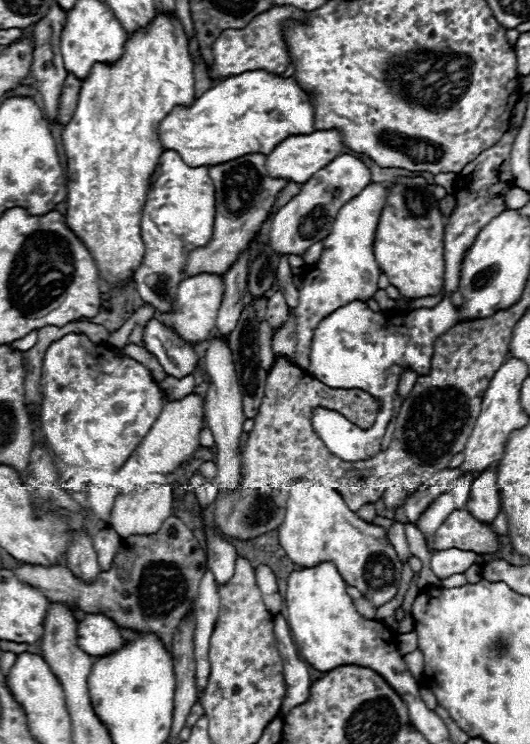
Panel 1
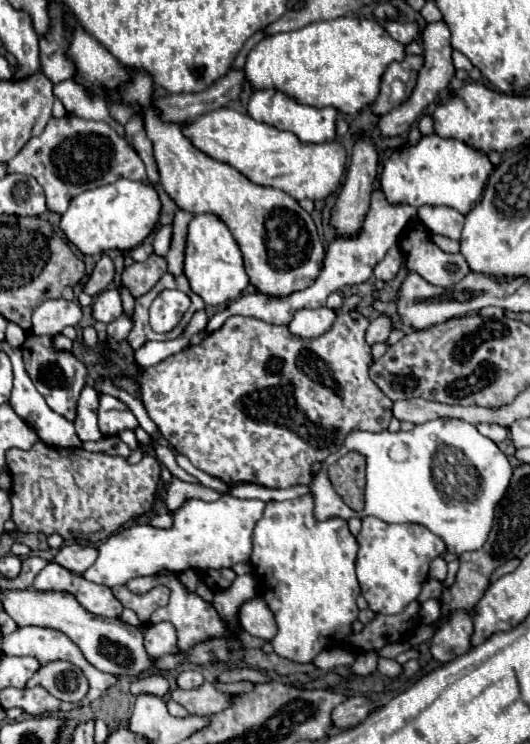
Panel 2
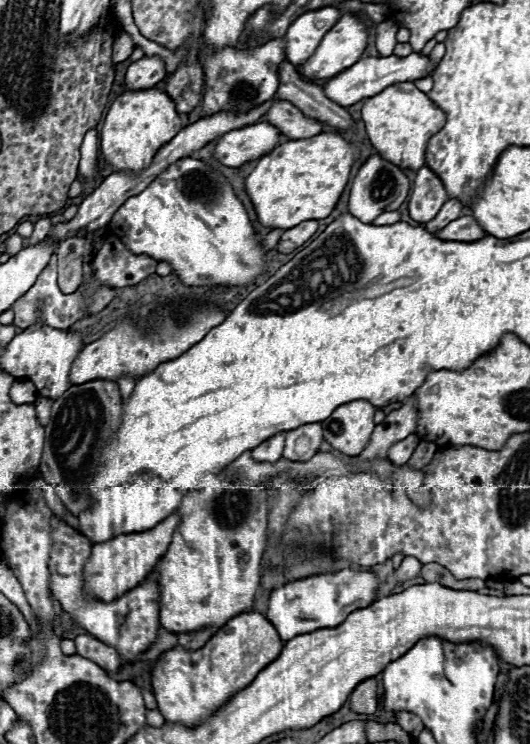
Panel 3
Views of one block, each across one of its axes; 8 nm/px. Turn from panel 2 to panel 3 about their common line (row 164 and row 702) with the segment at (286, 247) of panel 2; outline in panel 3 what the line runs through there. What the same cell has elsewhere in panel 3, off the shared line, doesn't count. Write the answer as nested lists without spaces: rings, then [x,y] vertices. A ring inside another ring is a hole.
[[[244,612],[222,626],[208,642],[196,652],[186,652],[176,646],[162,654],[158,668],[152,670],[152,686],[160,714],[168,724],[182,724],[196,728],[222,706],[226,706],[234,694],[244,690],[260,670],[272,664],[282,652],[284,640],[280,640],[276,628],[258,612]]]

